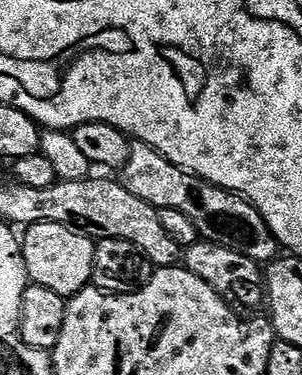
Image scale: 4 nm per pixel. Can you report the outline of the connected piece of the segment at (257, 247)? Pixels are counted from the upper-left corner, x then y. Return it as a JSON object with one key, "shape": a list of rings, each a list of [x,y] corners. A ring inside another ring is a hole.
{"shape":[[[138,142],[131,147],[128,162],[120,169],[120,182],[136,198],[144,198],[156,209],[171,208],[184,214],[201,218],[207,216],[210,220],[223,220],[234,228],[239,228],[250,239],[252,255],[259,262],[270,262],[279,255],[280,245],[270,233],[270,228],[264,222],[260,210],[252,206],[250,201],[239,196],[237,192],[225,192],[215,184],[201,180],[199,176],[191,176],[183,168],[177,168],[168,158],[164,158],[155,148],[150,148]]]}

